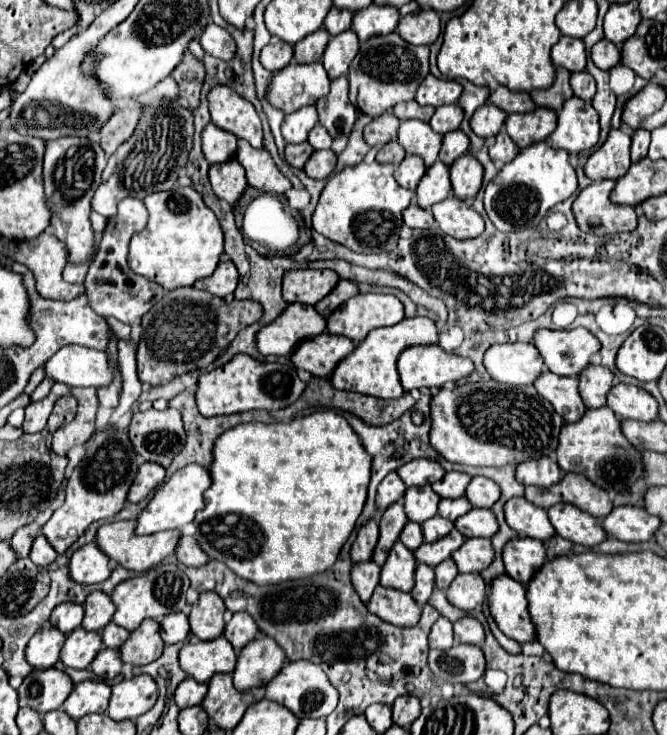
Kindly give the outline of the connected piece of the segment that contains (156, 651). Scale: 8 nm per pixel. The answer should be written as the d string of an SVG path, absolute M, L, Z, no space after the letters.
M143 620L143 624L131 632L129 640L119 648L121 660L131 666L145 666L157 660L165 644L159 636L159 624L154 620Z

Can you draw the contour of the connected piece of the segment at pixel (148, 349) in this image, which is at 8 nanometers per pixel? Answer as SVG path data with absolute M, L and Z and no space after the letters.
M177 288L171 292L165 292L163 298L143 316L143 332L141 332L141 340L139 340L139 348L137 348L137 372L139 372L139 380L147 382L151 386L157 384L165 384L181 374L193 372L193 370L203 370L207 368L221 352L223 348L227 348L233 338L239 334L239 330L243 330L245 326L257 322L261 318L261 308L255 302L237 302L231 300L229 304L225 304L223 298L211 296L209 292L197 290L197 288Z

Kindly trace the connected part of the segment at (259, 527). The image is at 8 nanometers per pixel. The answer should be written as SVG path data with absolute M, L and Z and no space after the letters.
M313 412L303 418L295 418L287 424L275 422L275 424L261 424L261 422L249 422L249 424L239 424L231 430L227 430L217 442L215 442L215 460L211 464L211 476L213 484L211 488L205 490L203 500L205 508L197 512L195 516L195 538L199 540L199 546L207 552L209 558L225 562L237 576L251 580L255 584L279 584L285 580L295 580L295 578L307 578L325 572L335 564L343 544L349 540L355 522L363 510L365 498L367 498L367 486L369 486L369 474L371 474L371 456L367 456L367 450L363 448L359 436L353 432L349 422L335 414L335 412Z

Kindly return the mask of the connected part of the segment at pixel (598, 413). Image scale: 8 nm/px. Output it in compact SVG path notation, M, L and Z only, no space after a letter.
M607 406L587 410L579 422L563 426L557 446L557 464L563 472L583 474L595 486L607 492L613 490L617 494L629 494L631 486L645 476L641 452L627 442L627 438L621 432L621 420Z

